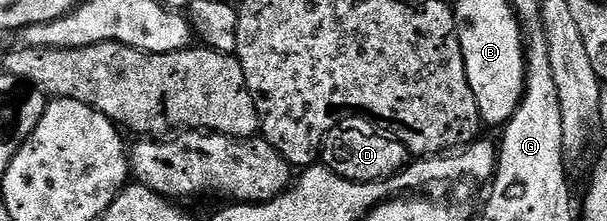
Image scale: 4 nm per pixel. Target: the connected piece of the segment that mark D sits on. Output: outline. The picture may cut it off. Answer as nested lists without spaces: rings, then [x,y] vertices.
[[[347,117],[325,137],[319,154],[320,164],[348,181],[387,181],[410,164],[409,148],[382,131],[368,117]]]

